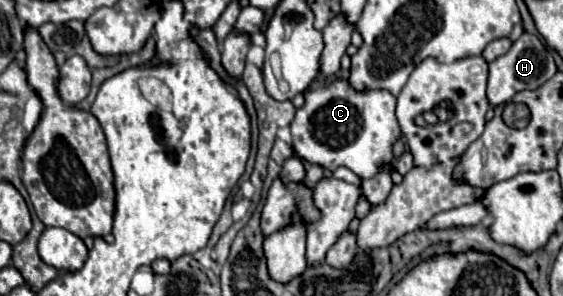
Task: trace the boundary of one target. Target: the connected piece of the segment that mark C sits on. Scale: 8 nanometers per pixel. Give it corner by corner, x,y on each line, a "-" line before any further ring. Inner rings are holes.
336,77
334,81
310,87
304,99
290,125
296,157
328,171
348,167
360,179
372,177
380,169
380,163
392,161
392,143
400,137
400,127
394,113
396,97
390,91
356,91
348,79

